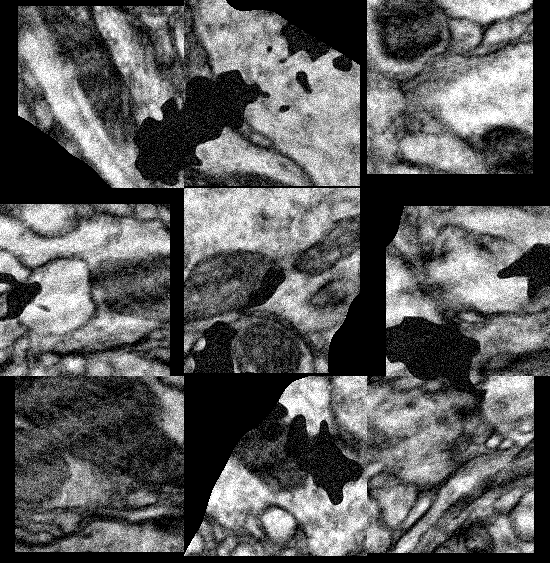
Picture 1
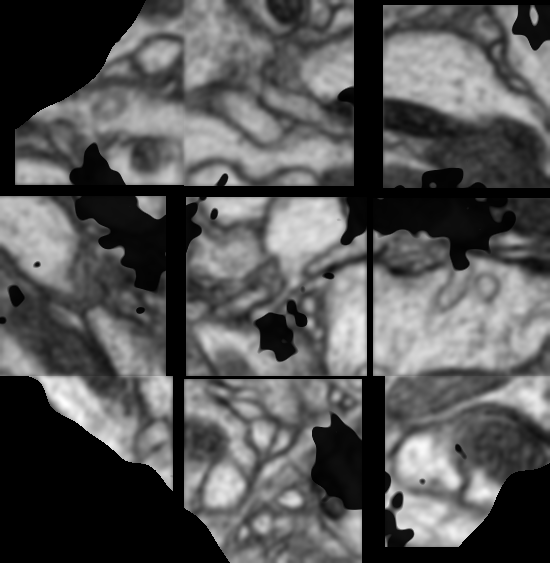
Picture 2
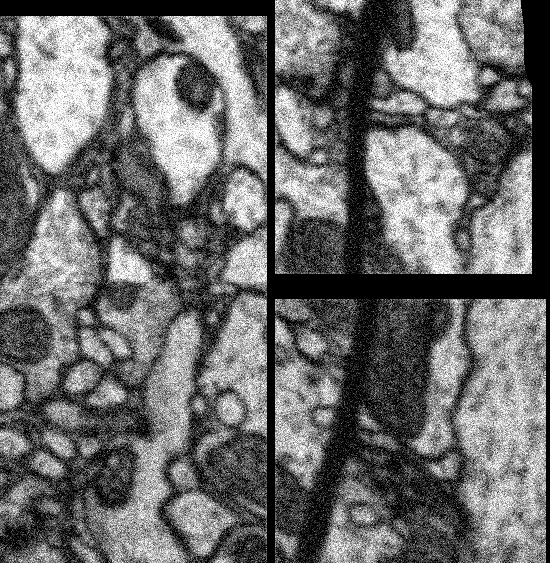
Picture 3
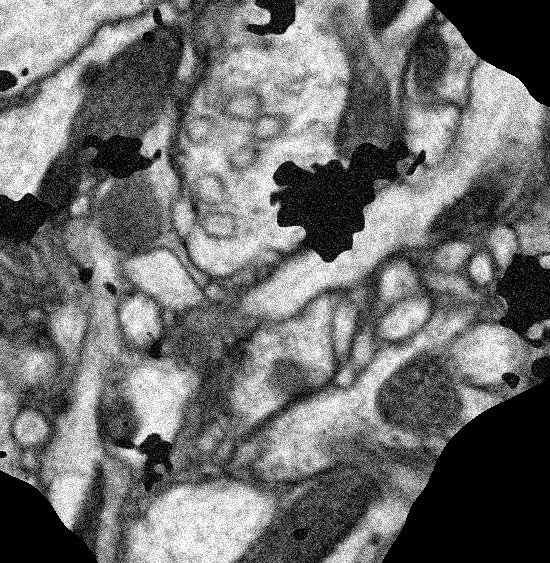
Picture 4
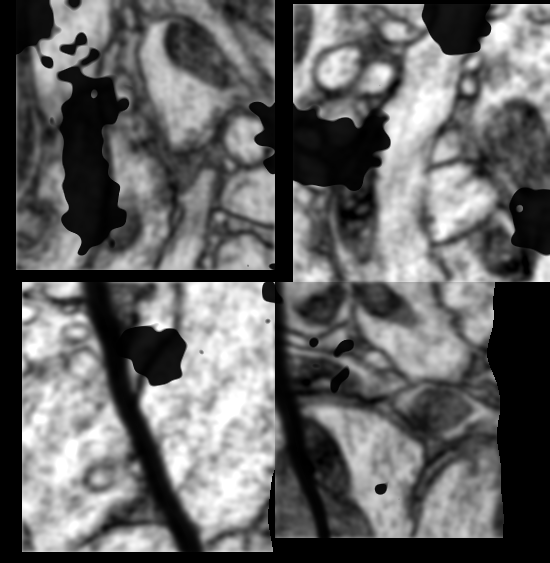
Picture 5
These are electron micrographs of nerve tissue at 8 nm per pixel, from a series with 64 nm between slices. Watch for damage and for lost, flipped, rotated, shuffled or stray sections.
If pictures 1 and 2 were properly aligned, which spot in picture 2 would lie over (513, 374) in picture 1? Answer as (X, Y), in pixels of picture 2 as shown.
(128, 295)

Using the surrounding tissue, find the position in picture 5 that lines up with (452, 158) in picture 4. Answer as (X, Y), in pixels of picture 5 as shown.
(406, 204)

